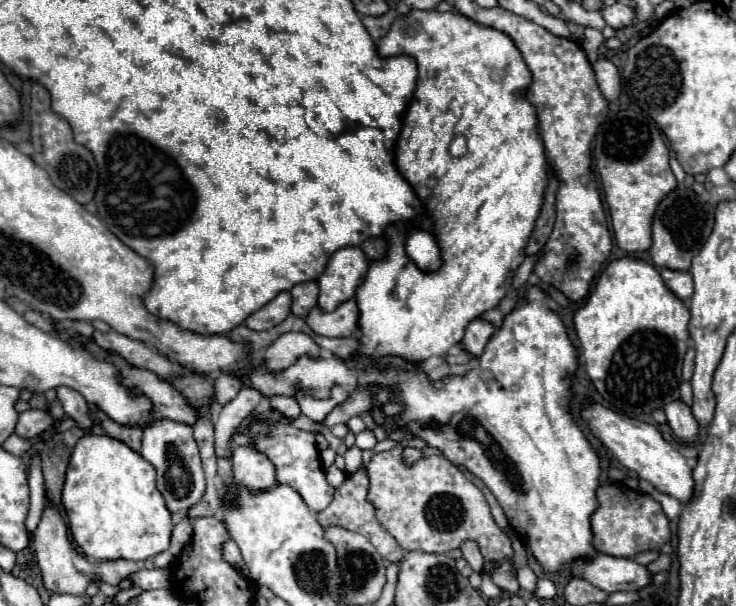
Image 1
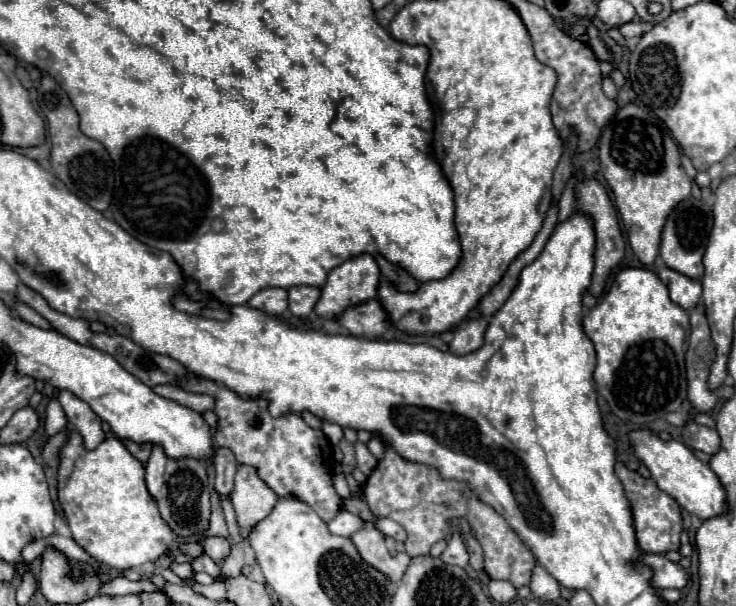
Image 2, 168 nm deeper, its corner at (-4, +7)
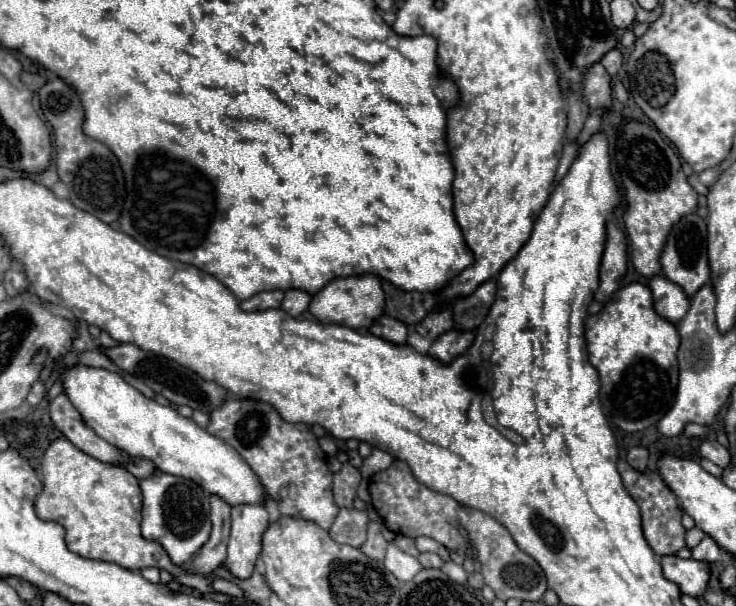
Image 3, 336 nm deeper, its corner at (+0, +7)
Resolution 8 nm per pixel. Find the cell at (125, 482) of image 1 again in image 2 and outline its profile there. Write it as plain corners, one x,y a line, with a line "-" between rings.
72,426
68,430
68,444
60,452
58,500
68,518
72,538
90,556
114,570
154,562
170,548
174,532
162,520
158,502
146,488
144,464
116,436
106,438
94,450
86,450
80,432
74,432

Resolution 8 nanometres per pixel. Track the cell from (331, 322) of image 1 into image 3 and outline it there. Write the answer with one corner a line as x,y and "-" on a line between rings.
386,314
380,316
380,318
374,322
374,326
370,328
370,332
372,332
374,336
378,336
378,338
384,338
384,340
392,342
392,344
406,344
406,336
408,336
406,324
394,320
394,318
386,316

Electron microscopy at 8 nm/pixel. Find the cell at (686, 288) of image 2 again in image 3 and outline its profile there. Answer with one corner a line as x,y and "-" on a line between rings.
654,276
650,280
650,290
652,290
656,314
672,324
678,324
688,312
690,298
680,290
680,286
676,286
664,276

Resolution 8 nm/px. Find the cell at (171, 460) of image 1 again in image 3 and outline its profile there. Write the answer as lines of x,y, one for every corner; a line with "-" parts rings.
156,472
154,476
140,480
144,506
142,506
142,536
146,540
158,542
170,560
178,566
192,560
192,554
204,546
210,536
210,502
208,494
192,480
170,476
164,472

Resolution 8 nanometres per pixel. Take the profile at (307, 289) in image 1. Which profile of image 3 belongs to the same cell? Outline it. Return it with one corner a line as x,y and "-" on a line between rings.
286,290
284,292
282,310
288,316
292,316
292,318
300,316
308,308
308,304
310,304
310,294
308,292
304,292
304,290

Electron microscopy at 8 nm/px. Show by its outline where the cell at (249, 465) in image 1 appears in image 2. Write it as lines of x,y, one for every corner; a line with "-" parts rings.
242,464
236,472
234,492
230,494
230,498
244,536
248,536
250,528
256,522
264,520
272,512
278,500
274,490
256,474
256,468
246,464

